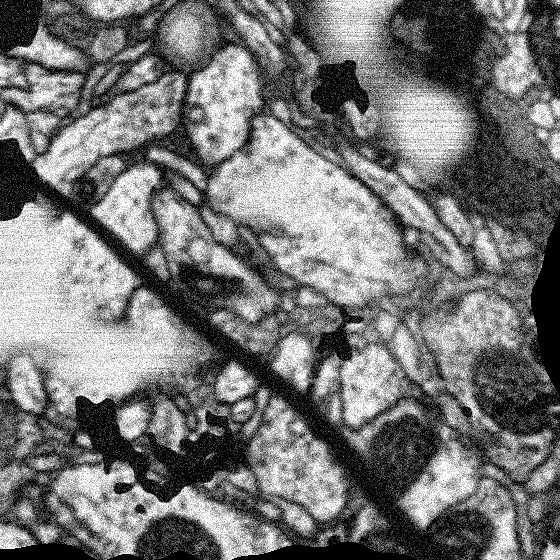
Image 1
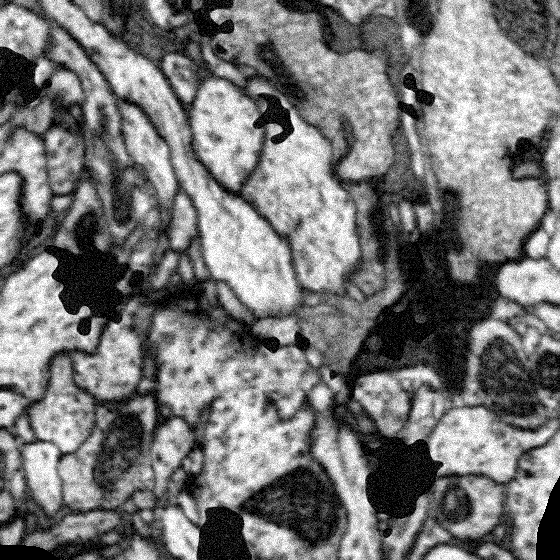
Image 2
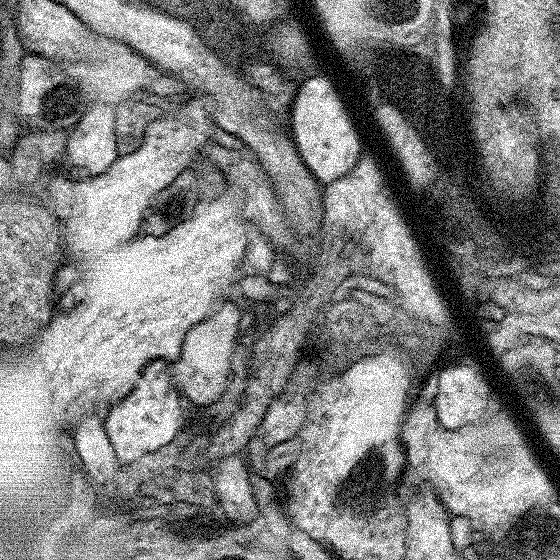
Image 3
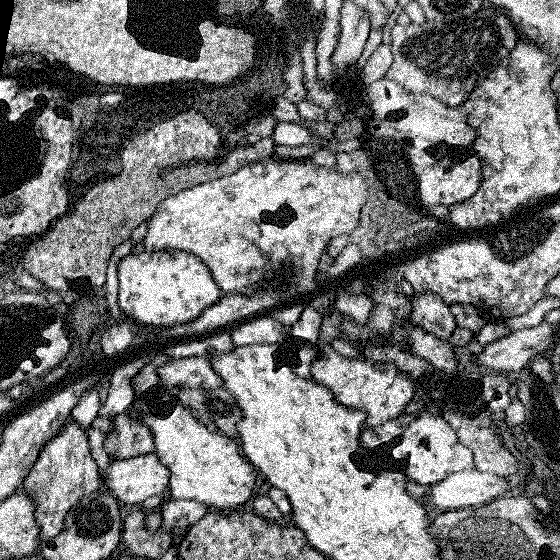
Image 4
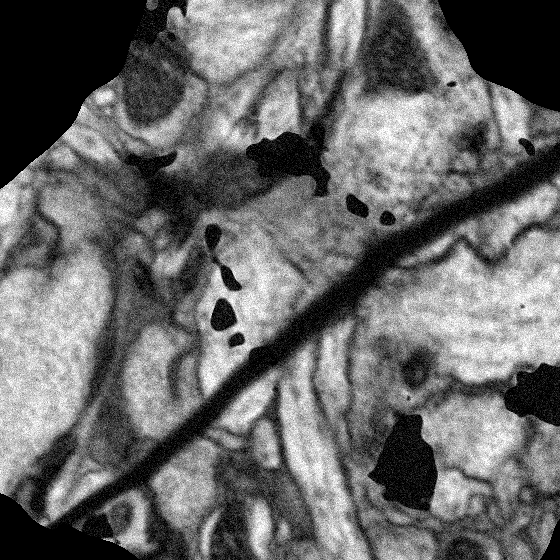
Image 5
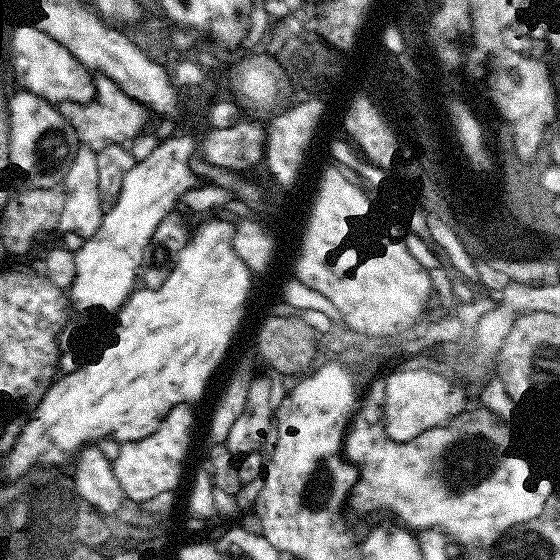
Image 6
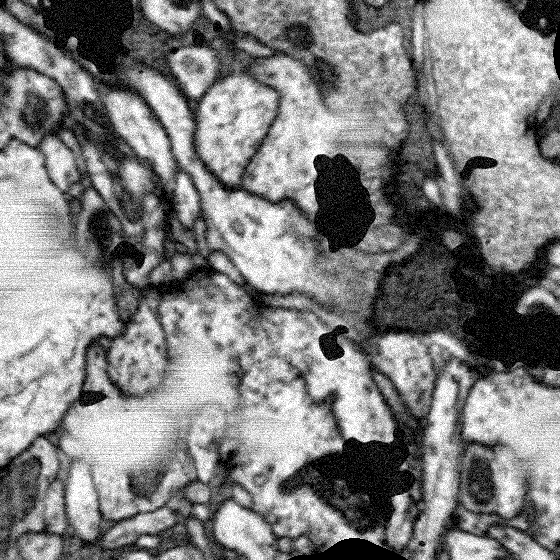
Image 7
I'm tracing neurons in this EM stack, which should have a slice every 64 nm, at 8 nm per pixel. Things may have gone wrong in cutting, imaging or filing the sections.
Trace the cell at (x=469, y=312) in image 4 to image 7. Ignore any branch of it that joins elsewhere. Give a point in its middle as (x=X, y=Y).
(x=230, y=444)

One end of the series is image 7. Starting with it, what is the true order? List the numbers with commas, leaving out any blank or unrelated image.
7, 2, 5, 4, 3, 6, 1

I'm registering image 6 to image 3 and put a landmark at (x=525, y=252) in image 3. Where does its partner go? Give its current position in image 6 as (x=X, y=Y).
(x=505, y=252)

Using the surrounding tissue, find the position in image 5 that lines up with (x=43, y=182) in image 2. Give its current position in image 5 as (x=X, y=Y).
(x=443, y=445)

